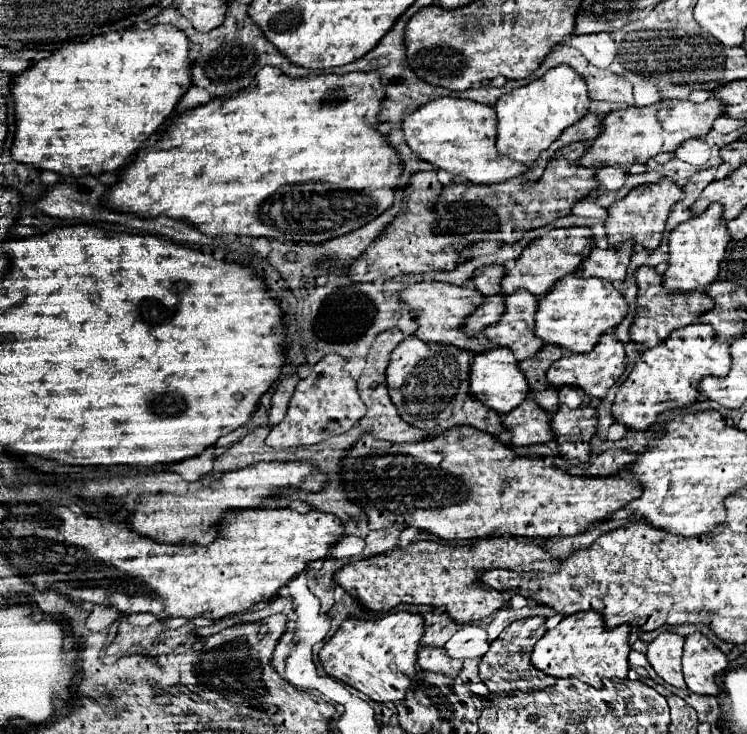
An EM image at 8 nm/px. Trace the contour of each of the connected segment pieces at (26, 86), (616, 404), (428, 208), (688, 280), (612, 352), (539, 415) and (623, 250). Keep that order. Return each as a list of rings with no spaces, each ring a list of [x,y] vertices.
[[[153,25],[145,31],[111,31],[107,35],[91,37],[85,43],[67,43],[13,77],[11,97],[17,113],[17,129],[11,157],[19,163],[55,171],[65,177],[115,171],[123,167],[127,159],[141,149],[143,141],[147,141],[149,135],[163,125],[189,85],[189,41],[183,31],[171,25]]]
[[[691,323],[689,327],[675,329],[663,343],[641,353],[633,371],[617,389],[617,397],[611,405],[611,415],[615,421],[627,425],[629,429],[643,431],[657,421],[657,415],[661,411],[693,403],[699,393],[697,383],[703,377],[723,377],[729,373],[729,367],[729,345],[715,341],[715,331],[711,329],[711,325]]]
[[[417,171],[411,175],[409,185],[403,189],[403,211],[377,235],[377,239],[371,241],[367,251],[359,255],[359,259],[353,259],[353,263],[347,267],[345,277],[351,281],[375,281],[379,277],[391,279],[405,273],[425,273],[425,271],[437,271],[437,269],[453,269],[459,263],[459,253],[467,245],[461,239],[449,235],[449,233],[433,233],[431,227],[435,223],[433,215],[433,203],[441,191],[441,183],[437,181],[435,171]]]
[[[711,203],[705,213],[695,215],[683,223],[679,223],[669,233],[669,259],[667,269],[663,271],[663,287],[671,293],[681,291],[705,291],[719,273],[719,263],[725,255],[725,247],[729,243],[729,233],[725,221],[721,219],[721,205]]]
[[[611,337],[607,343],[597,343],[589,353],[571,353],[571,355],[563,355],[563,359],[557,359],[553,367],[547,371],[547,381],[553,387],[561,387],[561,385],[579,387],[589,397],[601,399],[607,395],[609,387],[621,377],[623,371],[625,371],[623,343]]]
[[[527,399],[519,407],[503,415],[503,427],[511,431],[511,445],[525,447],[533,443],[547,443],[553,439],[549,427],[549,413],[543,411],[535,401]]]
[[[627,243],[627,247],[621,245],[609,249],[593,247],[589,257],[583,259],[583,265],[579,265],[579,273],[583,273],[583,277],[623,281],[631,253],[633,253],[633,243]]]

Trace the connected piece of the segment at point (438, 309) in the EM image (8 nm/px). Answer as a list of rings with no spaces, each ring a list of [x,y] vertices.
[[[421,281],[421,283],[413,283],[413,285],[405,285],[405,289],[399,291],[401,303],[405,305],[405,309],[409,313],[413,313],[413,317],[419,321],[419,329],[413,333],[415,337],[419,337],[421,341],[429,341],[429,343],[447,343],[447,345],[455,345],[459,349],[469,349],[469,351],[485,351],[485,347],[479,343],[477,337],[467,337],[459,331],[459,327],[463,325],[463,319],[467,315],[471,315],[477,305],[481,305],[483,295],[473,289],[473,287],[459,287],[459,285],[451,285],[451,283],[441,283],[441,281]]]

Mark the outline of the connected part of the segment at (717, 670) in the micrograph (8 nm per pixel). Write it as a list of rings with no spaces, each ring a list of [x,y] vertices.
[[[691,633],[683,649],[683,675],[687,687],[697,695],[719,695],[717,677],[727,669],[727,655],[705,635]]]

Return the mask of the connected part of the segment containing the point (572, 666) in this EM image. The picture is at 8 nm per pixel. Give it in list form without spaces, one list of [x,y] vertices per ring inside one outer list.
[[[581,611],[565,617],[555,629],[549,629],[531,653],[531,663],[551,677],[577,677],[591,687],[601,687],[605,677],[627,677],[629,671],[629,625],[607,629],[597,611]]]

